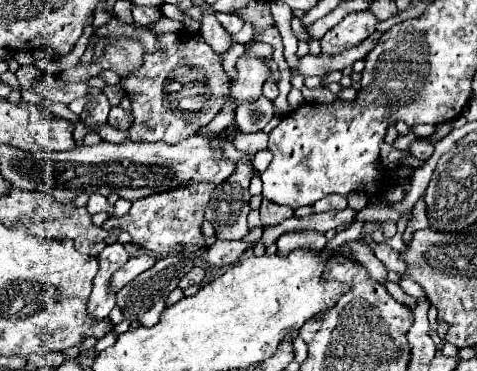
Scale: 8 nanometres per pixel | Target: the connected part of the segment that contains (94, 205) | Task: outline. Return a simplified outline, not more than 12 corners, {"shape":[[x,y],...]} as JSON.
{"shape":[[94,195],[88,201],[88,211],[112,215],[112,205],[106,197]]}

